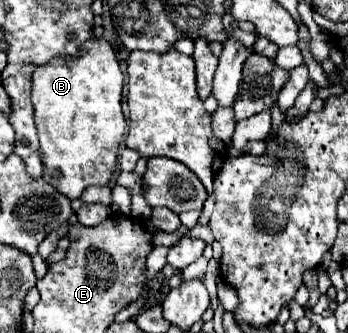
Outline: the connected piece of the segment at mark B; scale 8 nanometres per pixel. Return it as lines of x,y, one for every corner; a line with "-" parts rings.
92,38
80,48
80,56
52,60
32,76
32,104
44,164
42,178
70,200
80,198
88,186
108,186
118,166
118,152
127,133
127,120
122,111
124,74
116,60
114,48
104,38

